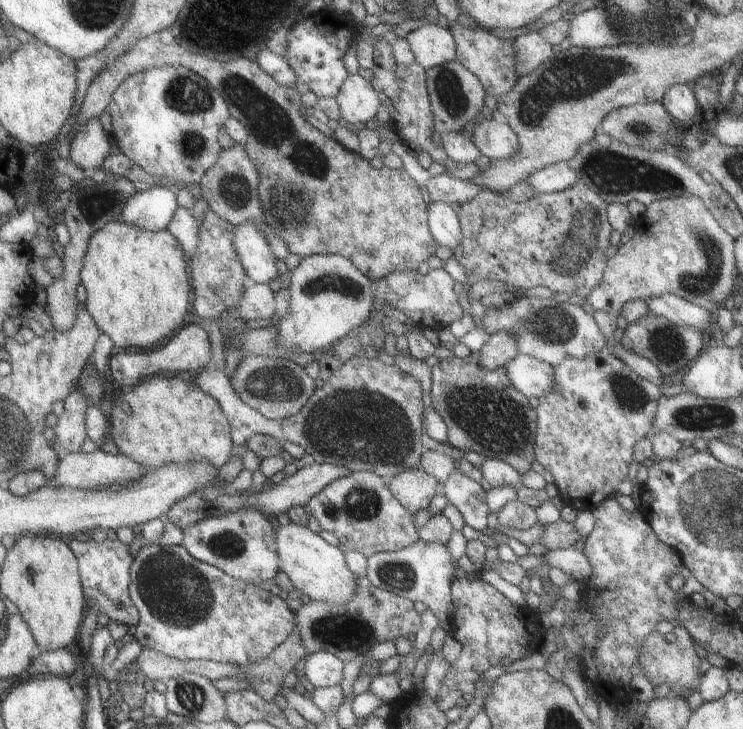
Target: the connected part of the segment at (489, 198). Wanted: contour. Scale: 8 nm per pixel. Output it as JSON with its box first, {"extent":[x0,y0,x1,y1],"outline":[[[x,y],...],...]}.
{"extent":[453,181,613,301],"outline":[[[580,181],[573,184],[571,187],[556,191],[555,193],[538,193],[536,196],[533,196],[530,200],[524,201],[523,203],[513,201],[502,193],[480,191],[477,195],[472,197],[472,200],[460,205],[458,215],[461,226],[461,241],[459,242],[459,248],[456,247],[453,250],[453,257],[458,260],[460,266],[464,268],[465,274],[469,277],[472,284],[480,280],[500,280],[506,285],[519,288],[546,286],[546,288],[550,288],[552,292],[555,292],[558,297],[570,297],[576,294],[576,296],[579,296],[583,301],[584,298],[600,284],[609,259],[606,257],[606,249],[611,244],[609,238],[613,228],[607,219],[607,205],[607,202],[604,202],[596,192],[584,186],[583,182]]]}

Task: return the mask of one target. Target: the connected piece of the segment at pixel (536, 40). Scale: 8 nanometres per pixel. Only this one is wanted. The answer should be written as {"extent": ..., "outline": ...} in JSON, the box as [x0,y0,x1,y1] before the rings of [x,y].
{"extent":[515,31,556,76],"outline":[[[538,31],[515,38],[515,69],[519,76],[531,73],[545,60],[552,58],[556,54],[552,46]]]}

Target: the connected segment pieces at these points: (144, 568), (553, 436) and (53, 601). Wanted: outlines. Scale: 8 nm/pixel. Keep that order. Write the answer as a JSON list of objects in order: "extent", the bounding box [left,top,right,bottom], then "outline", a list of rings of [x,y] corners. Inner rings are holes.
[{"extent":[131,543,298,665],"outline":[[[146,543],[133,564],[131,593],[142,620],[135,636],[144,647],[186,659],[208,659],[221,663],[247,665],[266,659],[298,627],[295,613],[286,601],[260,585],[237,579],[224,569],[198,560],[182,545]]]},{"extent":[534,346,662,511],"outline":[[[607,346],[600,352],[592,355],[586,355],[584,359],[564,359],[559,365],[554,365],[554,384],[553,389],[539,397],[539,404],[535,408],[537,412],[537,429],[535,430],[534,454],[535,460],[538,460],[545,470],[552,474],[554,484],[557,486],[559,496],[565,505],[569,505],[577,511],[590,510],[593,511],[600,503],[603,503],[608,497],[614,494],[618,484],[628,479],[628,466],[633,461],[633,452],[635,444],[647,436],[653,429],[655,422],[655,414],[658,406],[658,399],[662,396],[662,387],[641,377],[634,372],[628,364],[618,357],[611,355]]]},{"extent":[2,533,89,652],"outline":[[[46,533],[17,538],[3,564],[2,590],[14,601],[35,633],[39,649],[44,652],[68,649],[78,636],[89,610],[87,592],[81,575],[79,556],[62,537]]]}]

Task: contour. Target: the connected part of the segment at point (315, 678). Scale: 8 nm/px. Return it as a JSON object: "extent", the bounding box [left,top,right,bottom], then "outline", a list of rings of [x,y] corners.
{"extent":[304,651,343,687],"outline":[[[316,651],[304,662],[305,677],[315,687],[331,687],[342,682],[343,660],[328,651]]]}

